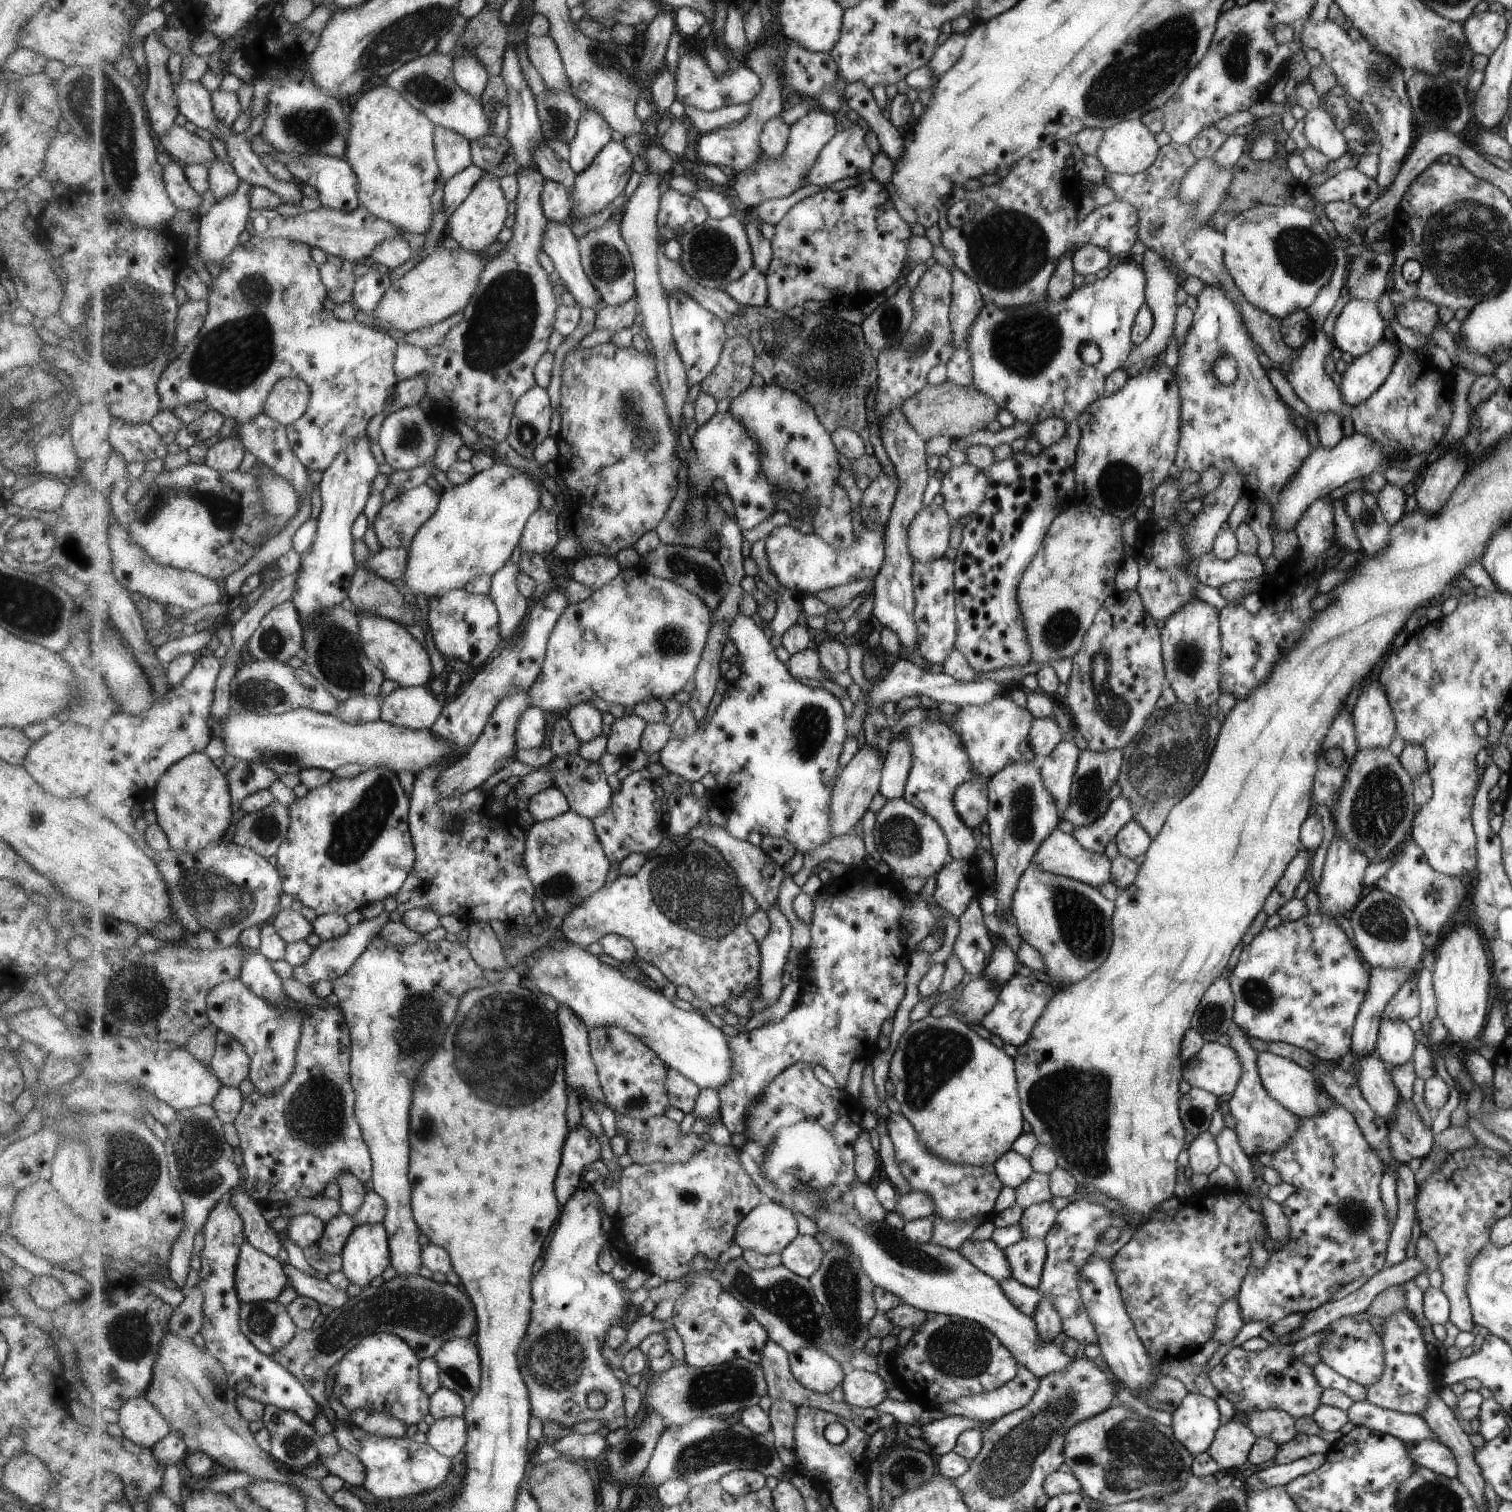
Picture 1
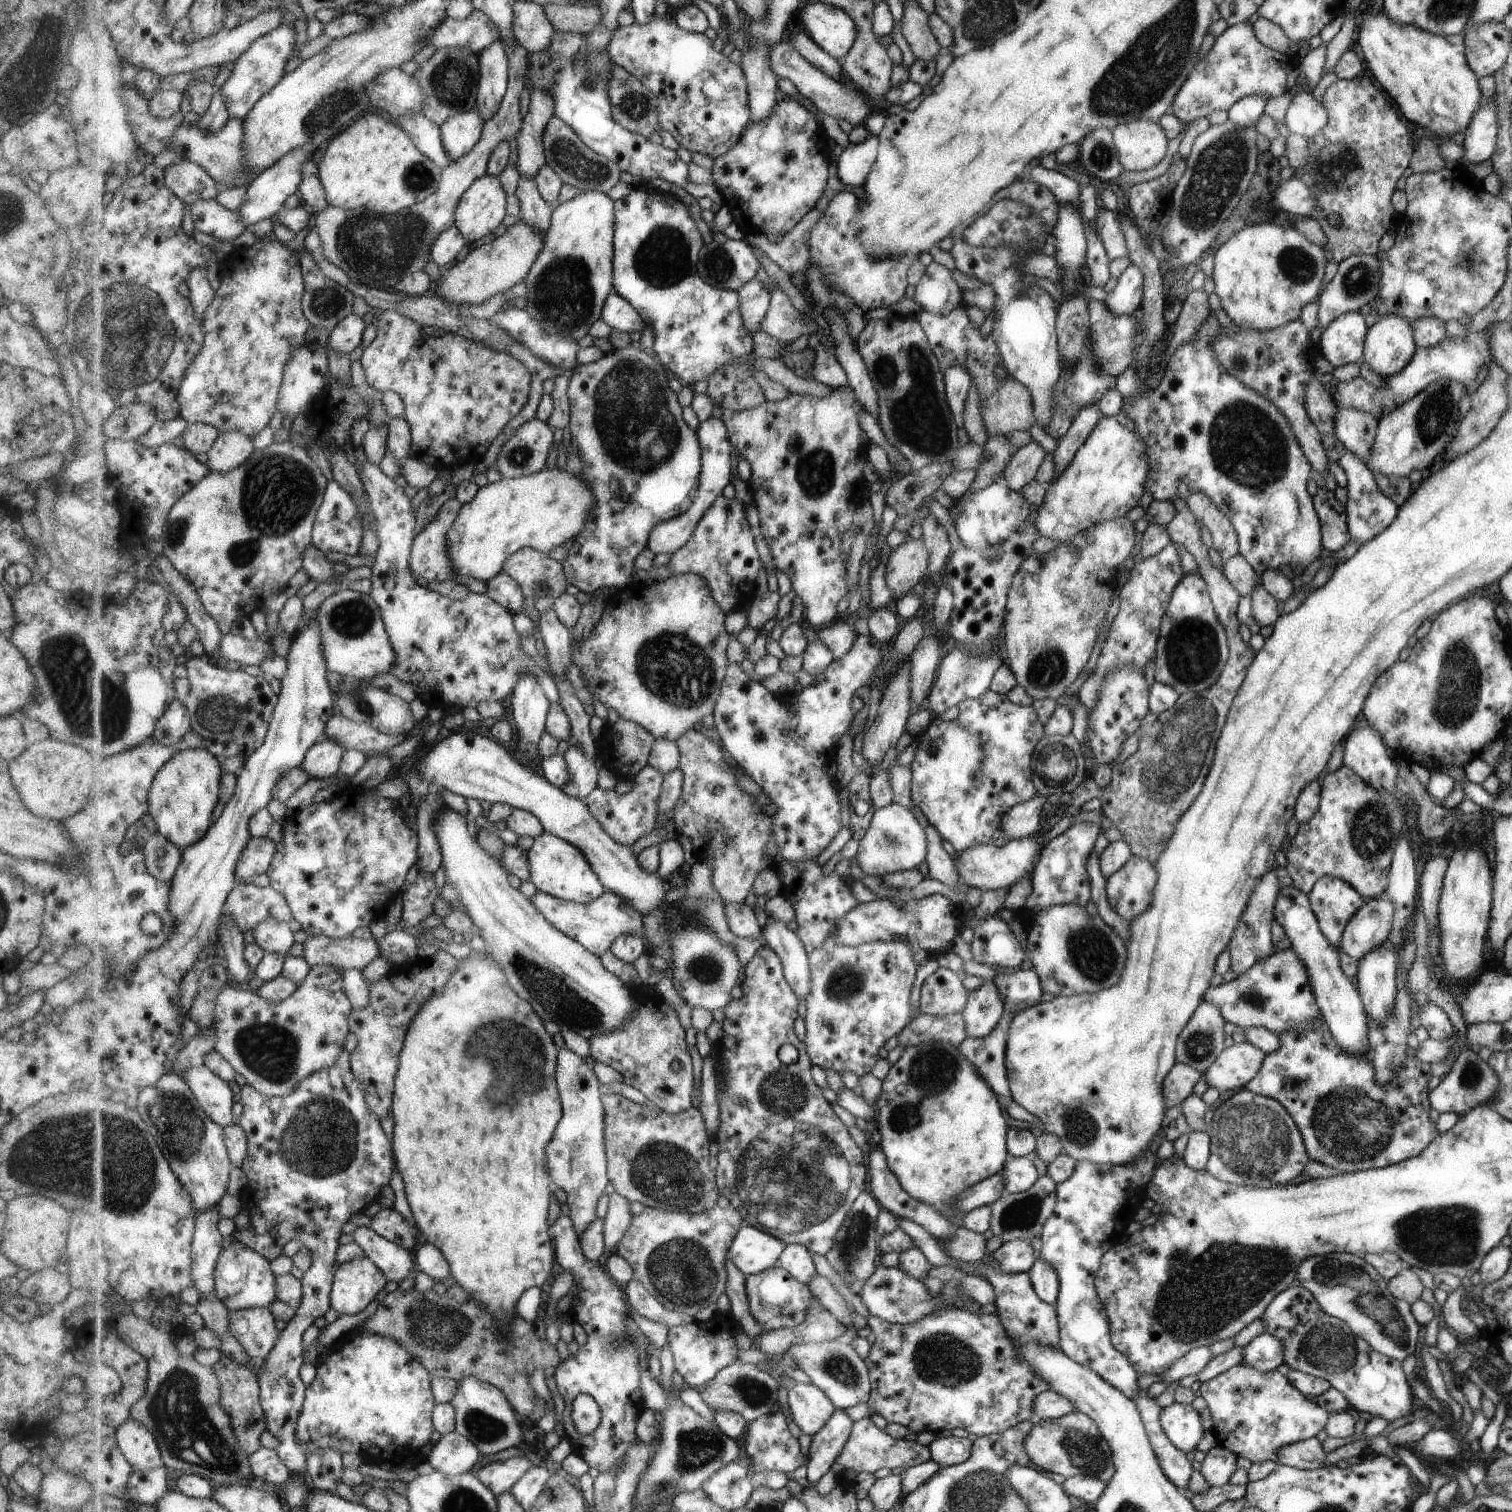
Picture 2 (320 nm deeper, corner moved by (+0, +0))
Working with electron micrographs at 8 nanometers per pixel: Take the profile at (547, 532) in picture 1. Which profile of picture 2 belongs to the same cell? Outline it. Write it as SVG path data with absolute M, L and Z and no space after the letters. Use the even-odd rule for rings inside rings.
M521 548L505 562L504 571L511 574L523 586L525 597L532 597L535 601L549 596L549 594L557 598L569 588L565 570L563 570L563 563L551 558L547 552L540 552L535 548Z

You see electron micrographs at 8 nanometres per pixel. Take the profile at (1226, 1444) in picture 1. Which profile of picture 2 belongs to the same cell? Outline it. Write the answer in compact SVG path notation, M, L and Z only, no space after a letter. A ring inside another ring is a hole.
M1217 1444L1205 1452L1201 1462L1199 1474L1203 1476L1209 1486L1221 1486L1229 1481L1231 1474L1236 1470L1237 1456Z

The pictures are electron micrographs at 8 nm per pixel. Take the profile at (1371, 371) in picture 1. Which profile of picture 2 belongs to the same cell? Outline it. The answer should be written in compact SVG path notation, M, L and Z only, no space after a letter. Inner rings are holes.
M1387 314L1379 318L1373 326L1369 328L1365 338L1364 358L1360 362L1365 362L1369 369L1381 377L1389 378L1404 369L1416 353L1416 344L1413 342L1412 326L1410 321L1401 318L1397 314Z

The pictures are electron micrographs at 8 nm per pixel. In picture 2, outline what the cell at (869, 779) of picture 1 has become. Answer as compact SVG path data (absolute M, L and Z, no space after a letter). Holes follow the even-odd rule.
M905 661L897 674L892 676L883 691L878 715L865 735L862 755L873 766L881 764L887 750L897 746L897 740L904 731L905 723L911 716L909 698L909 662Z

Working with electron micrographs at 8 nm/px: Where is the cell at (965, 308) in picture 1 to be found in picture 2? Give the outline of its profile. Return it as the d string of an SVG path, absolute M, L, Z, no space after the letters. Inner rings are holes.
M955 364L945 370L944 380L945 395L953 414L953 422L957 427L961 427L963 406L965 406L967 390L971 384L969 372L965 368L961 368L961 364Z

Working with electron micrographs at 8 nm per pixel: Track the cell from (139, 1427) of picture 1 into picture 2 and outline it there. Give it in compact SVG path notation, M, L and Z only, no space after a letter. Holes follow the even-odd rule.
M129 1418L112 1432L121 1451L136 1470L151 1470L163 1466L164 1458L156 1436L143 1422Z

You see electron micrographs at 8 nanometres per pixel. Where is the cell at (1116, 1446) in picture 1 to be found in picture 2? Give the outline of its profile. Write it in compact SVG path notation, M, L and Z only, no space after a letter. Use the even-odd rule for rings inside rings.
M1069 1412L1055 1419L1035 1420L1033 1428L1025 1438L1025 1456L1031 1458L1032 1465L1065 1478L1076 1475L1091 1476L1107 1484L1115 1472L1111 1448L1100 1434L1096 1423L1081 1412Z

